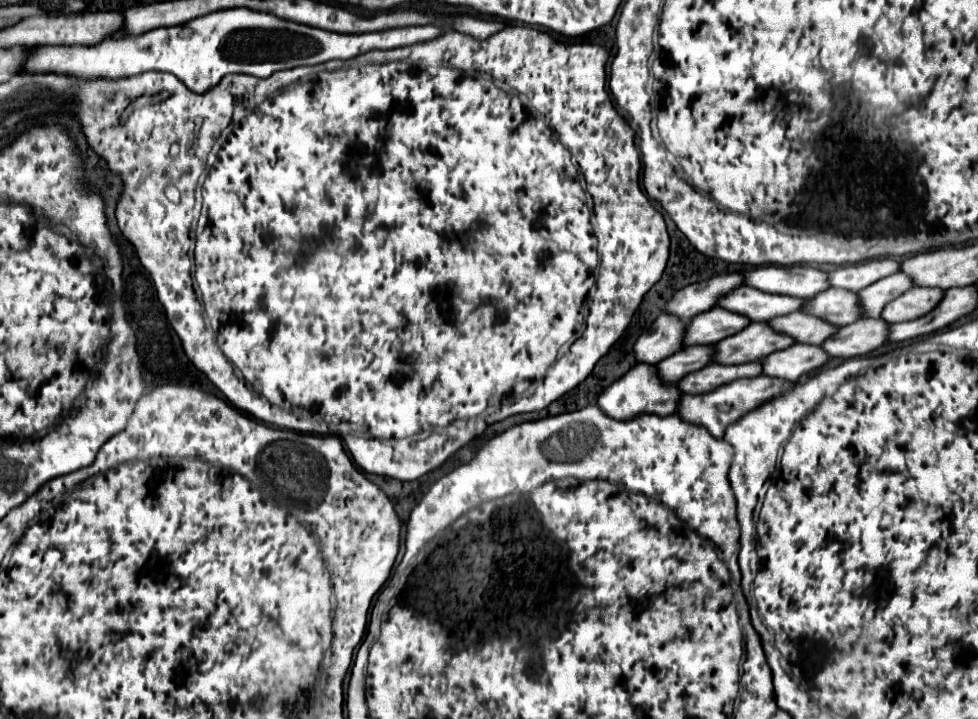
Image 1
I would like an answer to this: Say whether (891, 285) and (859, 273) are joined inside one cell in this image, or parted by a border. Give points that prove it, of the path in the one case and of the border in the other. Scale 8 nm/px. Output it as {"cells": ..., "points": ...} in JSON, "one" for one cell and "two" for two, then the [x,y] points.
{"cells":"two","points":[[857,293],[870,286],[870,284],[874,284],[874,282],[886,278],[886,276],[891,276],[901,271]]}

